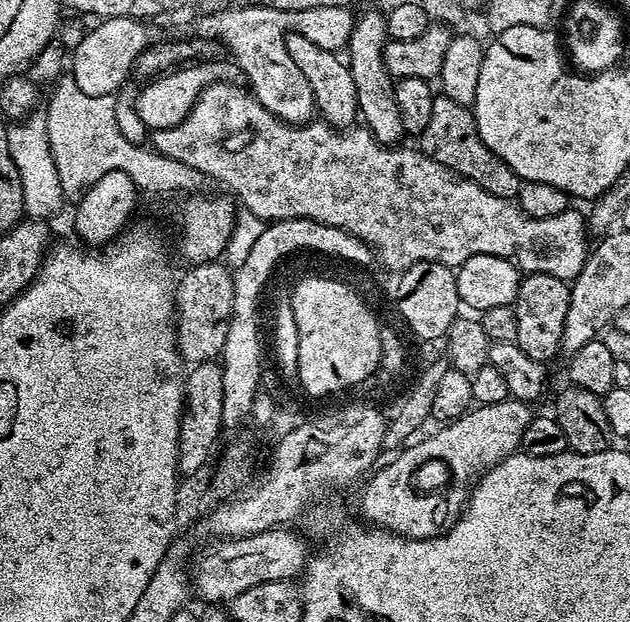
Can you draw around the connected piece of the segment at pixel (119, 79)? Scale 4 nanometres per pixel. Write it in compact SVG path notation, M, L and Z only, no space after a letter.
M134 18L101 19L70 52L70 72L76 79L76 88L84 96L111 97L121 86L130 80L136 60L147 48L152 47L152 24Z

